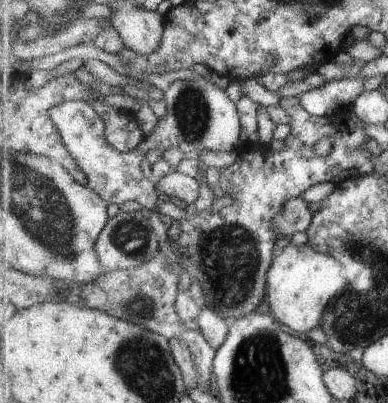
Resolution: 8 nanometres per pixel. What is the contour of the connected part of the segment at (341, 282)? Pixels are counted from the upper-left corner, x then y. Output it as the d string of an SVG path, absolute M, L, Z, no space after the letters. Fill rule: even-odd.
M309 242L304 245L289 243L280 255L274 257L267 273L264 308L273 314L278 323L292 331L308 333L322 325L328 303L348 287L342 271L343 267L338 260L314 249Z

